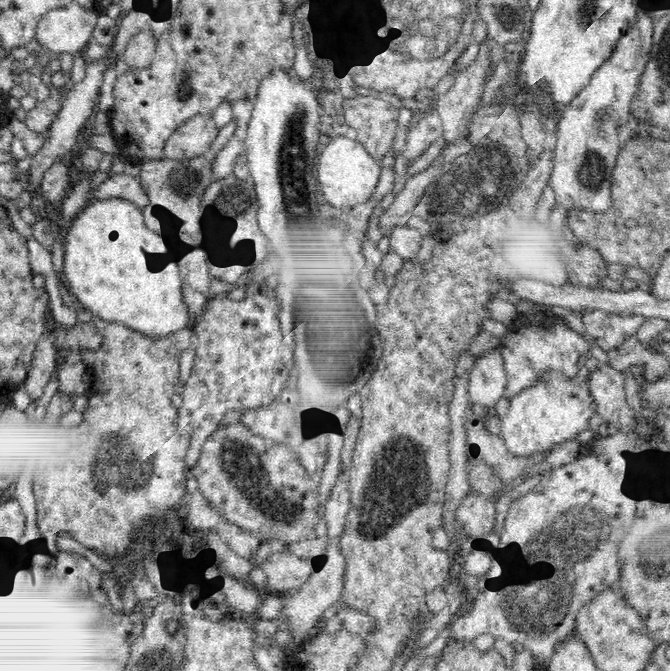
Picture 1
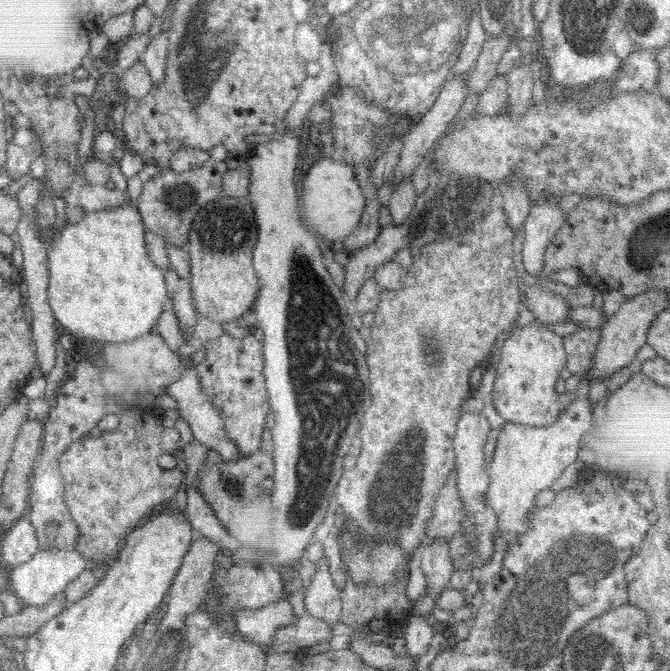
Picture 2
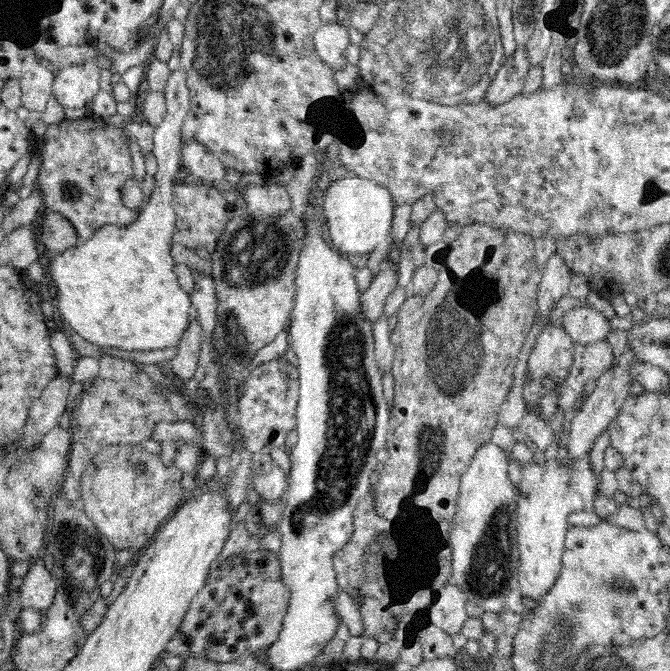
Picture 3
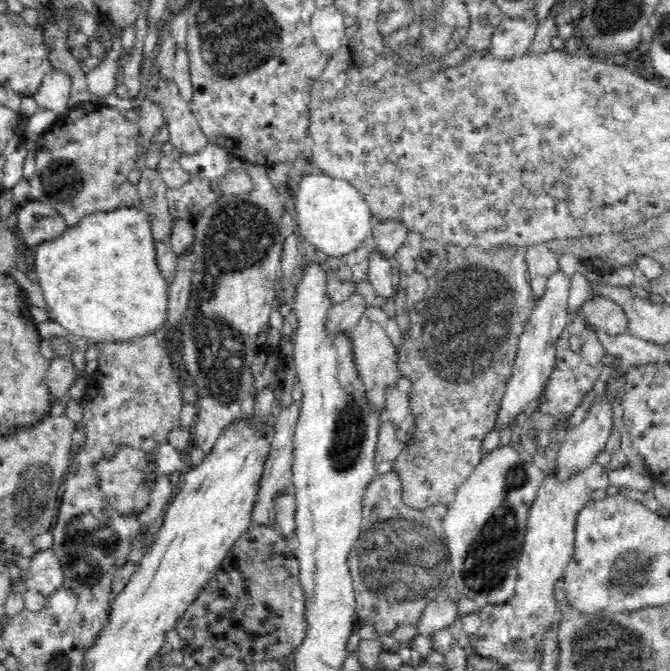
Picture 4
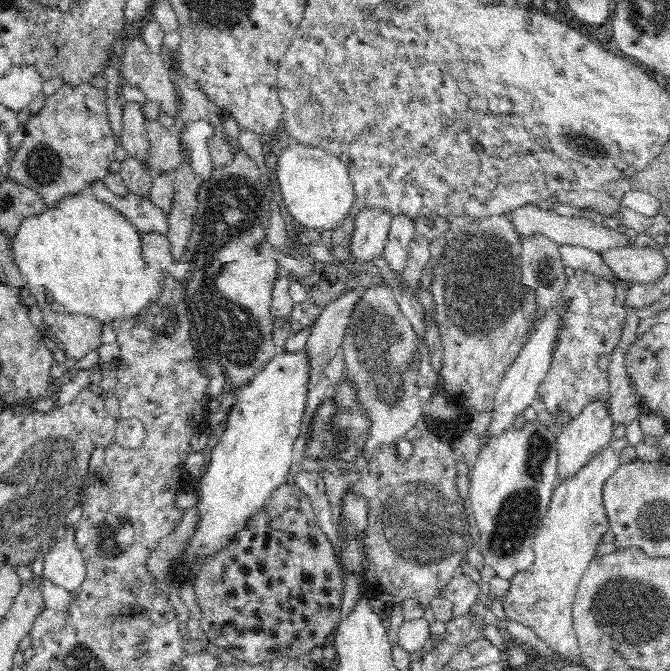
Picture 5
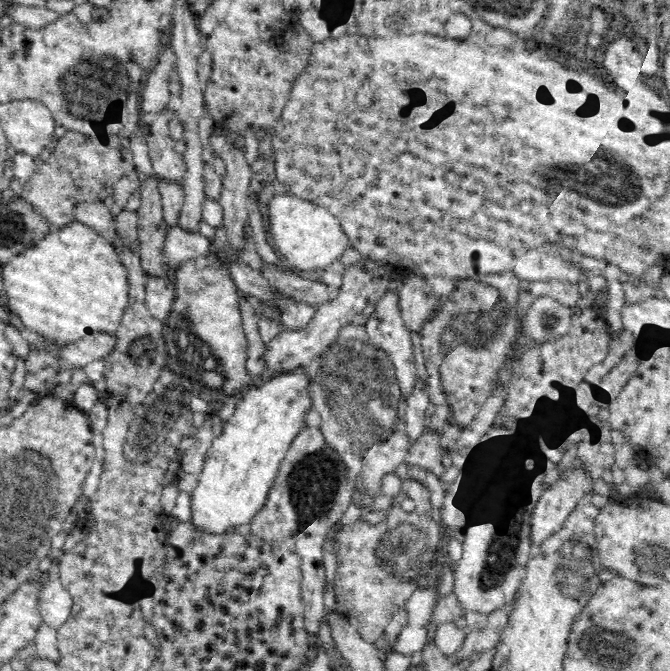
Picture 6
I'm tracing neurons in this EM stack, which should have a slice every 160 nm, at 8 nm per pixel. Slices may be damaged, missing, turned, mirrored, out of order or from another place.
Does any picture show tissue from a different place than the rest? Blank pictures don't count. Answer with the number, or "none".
none

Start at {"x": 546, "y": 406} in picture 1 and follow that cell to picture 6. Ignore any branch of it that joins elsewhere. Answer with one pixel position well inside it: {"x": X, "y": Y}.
{"x": 562, "y": 574}

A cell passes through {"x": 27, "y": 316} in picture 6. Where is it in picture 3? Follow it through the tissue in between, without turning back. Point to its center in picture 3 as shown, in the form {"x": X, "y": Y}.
{"x": 118, "y": 292}

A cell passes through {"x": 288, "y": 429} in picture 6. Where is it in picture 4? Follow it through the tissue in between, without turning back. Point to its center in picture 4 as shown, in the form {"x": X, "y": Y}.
{"x": 215, "y": 507}

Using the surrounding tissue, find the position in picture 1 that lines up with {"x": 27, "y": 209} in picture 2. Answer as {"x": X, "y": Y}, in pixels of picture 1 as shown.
{"x": 32, "y": 191}

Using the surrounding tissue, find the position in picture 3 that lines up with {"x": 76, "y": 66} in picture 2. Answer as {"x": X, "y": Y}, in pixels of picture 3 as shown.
{"x": 100, "y": 85}

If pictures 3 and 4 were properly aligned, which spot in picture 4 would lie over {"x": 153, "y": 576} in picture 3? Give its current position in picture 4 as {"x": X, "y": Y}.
{"x": 163, "y": 558}

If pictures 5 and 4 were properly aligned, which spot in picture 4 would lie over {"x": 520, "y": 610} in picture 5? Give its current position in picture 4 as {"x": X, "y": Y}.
{"x": 494, "y": 651}

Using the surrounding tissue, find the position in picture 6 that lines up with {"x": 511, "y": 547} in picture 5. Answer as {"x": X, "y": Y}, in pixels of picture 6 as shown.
{"x": 495, "y": 578}

